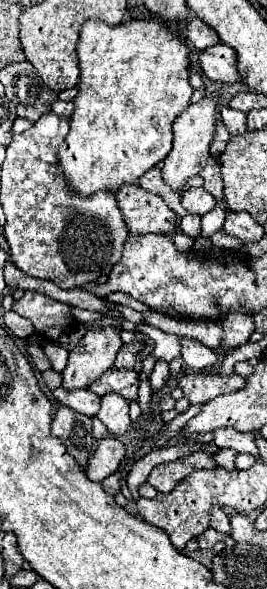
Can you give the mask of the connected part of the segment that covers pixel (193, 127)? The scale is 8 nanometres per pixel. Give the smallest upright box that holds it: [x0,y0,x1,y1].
[161,91,219,189]

